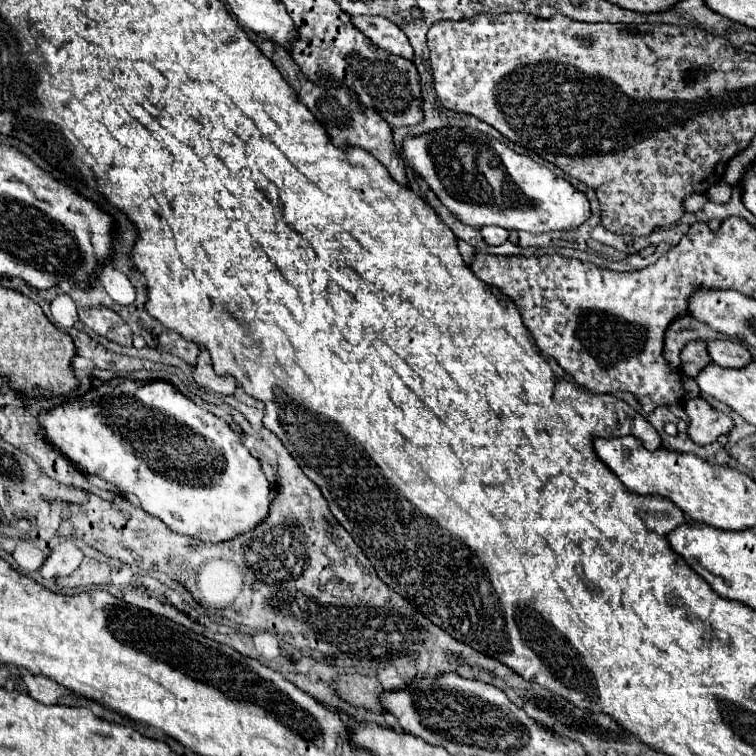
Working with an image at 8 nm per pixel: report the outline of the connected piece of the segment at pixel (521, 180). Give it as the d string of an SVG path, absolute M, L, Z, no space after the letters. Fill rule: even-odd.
M440 129L438 133L404 139L410 165L424 177L440 201L470 227L498 225L530 233L572 231L590 217L588 197L548 167L516 153L494 137L470 129Z

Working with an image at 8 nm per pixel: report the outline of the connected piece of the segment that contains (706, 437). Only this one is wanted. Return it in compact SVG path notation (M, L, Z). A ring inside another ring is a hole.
M692 397L684 403L684 409L690 417L688 435L696 445L708 445L716 441L720 435L732 431L734 421L722 411L714 409L704 397Z

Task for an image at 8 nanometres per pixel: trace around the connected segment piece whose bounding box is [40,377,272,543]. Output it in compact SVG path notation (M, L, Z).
M114 377L112 381L94 387L84 397L72 399L52 411L42 411L40 421L48 441L84 473L100 475L114 483L128 499L136 499L146 513L160 517L180 535L206 543L230 541L248 533L268 517L272 485L262 471L262 463L252 457L226 421L194 405L168 381L132 381Z

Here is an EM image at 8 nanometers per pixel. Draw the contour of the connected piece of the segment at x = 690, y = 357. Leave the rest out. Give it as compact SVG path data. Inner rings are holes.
M698 339L698 341L690 341L690 343L682 349L680 357L682 357L680 369L682 369L682 373L688 375L688 377L696 377L706 365L712 363L712 359L710 359L710 355L708 355L708 349L706 349L706 341L700 341L700 339Z

